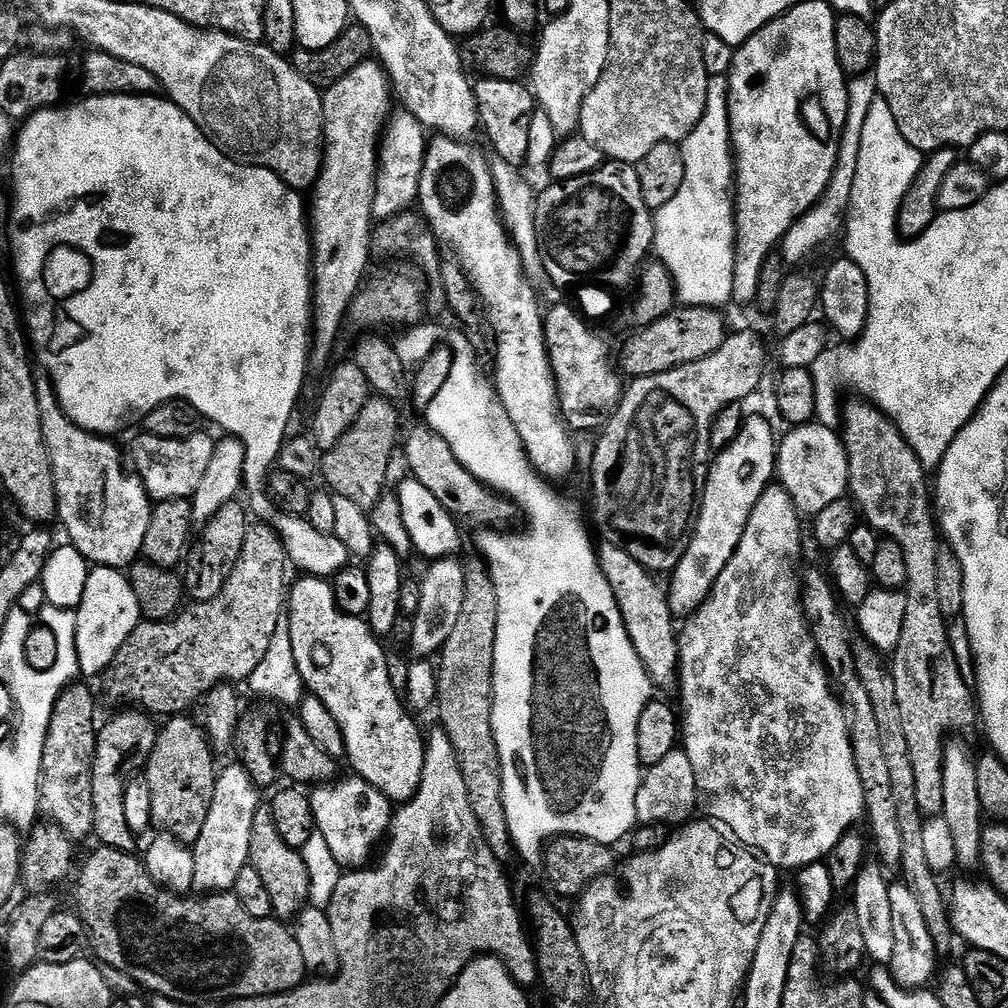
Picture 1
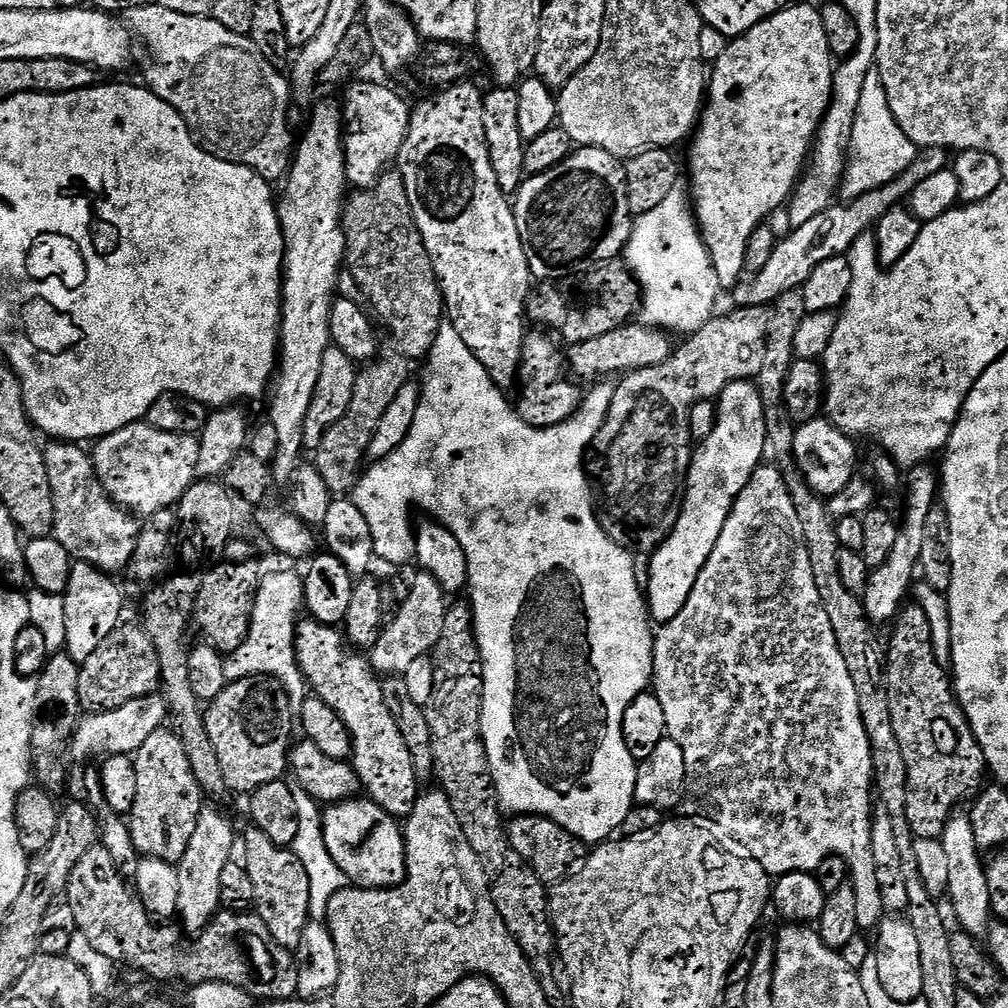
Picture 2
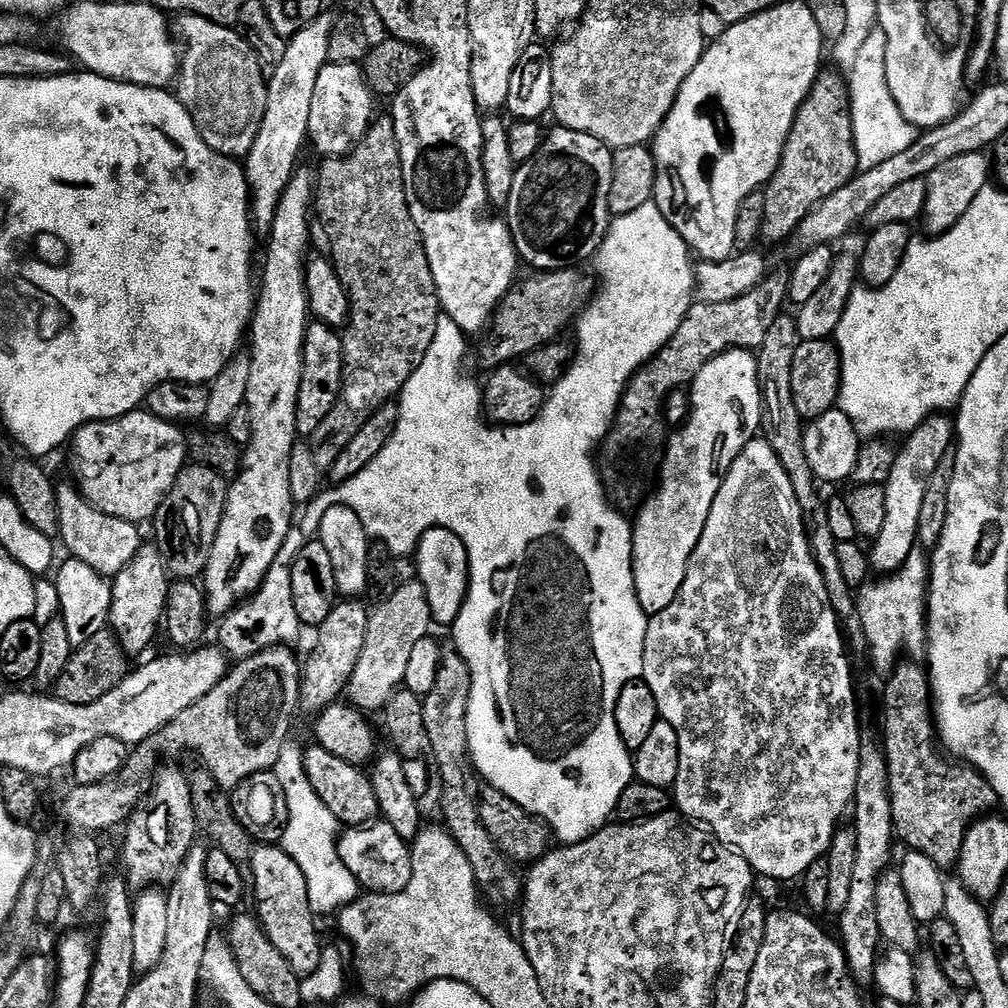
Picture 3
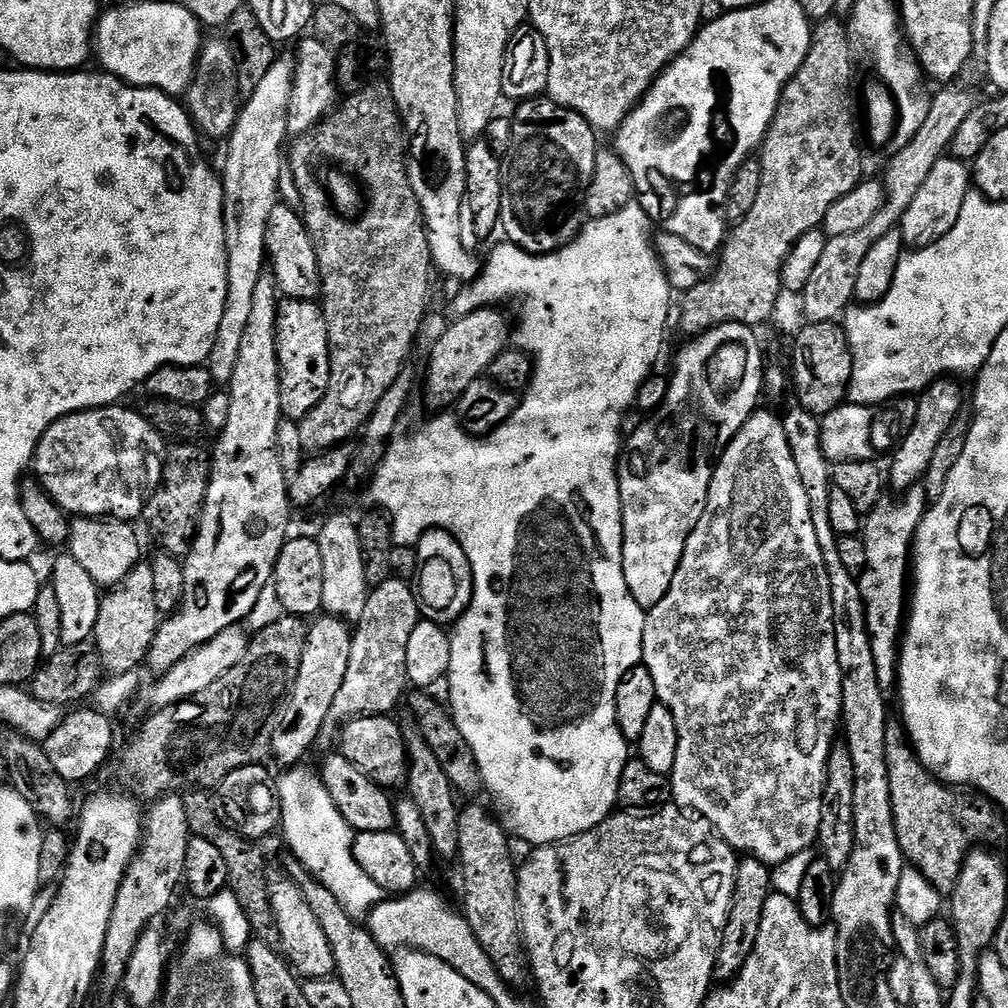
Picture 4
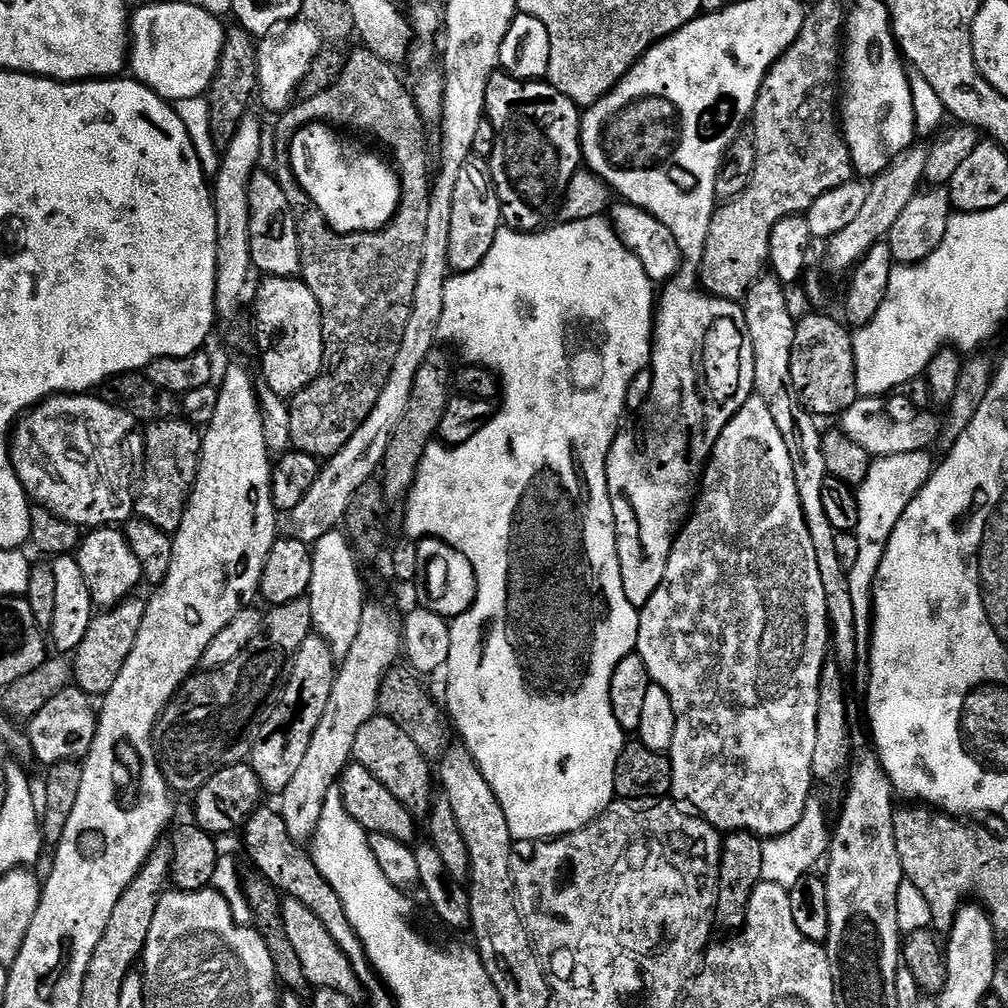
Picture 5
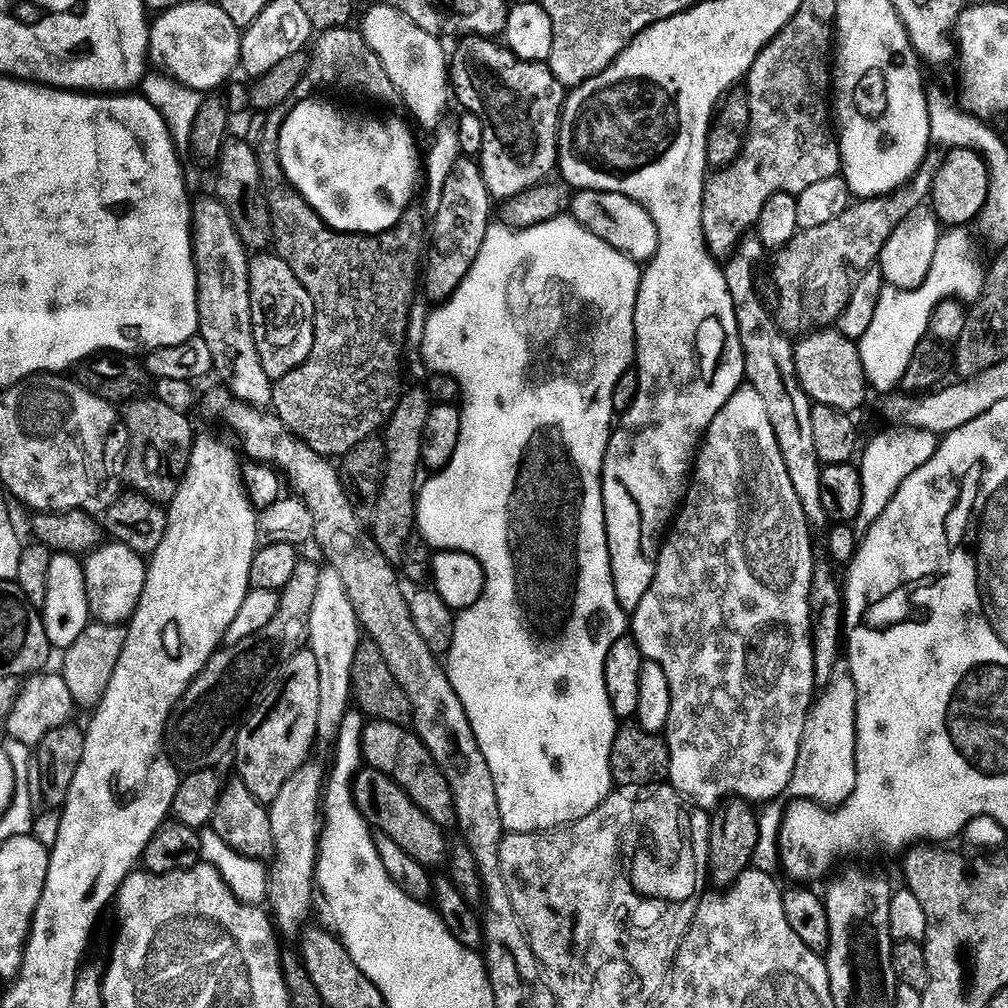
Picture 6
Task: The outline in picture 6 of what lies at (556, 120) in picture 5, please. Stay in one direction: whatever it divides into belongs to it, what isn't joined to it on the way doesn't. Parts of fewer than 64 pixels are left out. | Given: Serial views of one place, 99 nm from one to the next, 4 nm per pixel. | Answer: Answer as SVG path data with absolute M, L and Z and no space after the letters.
M468 38L463 41L464 44L460 49L457 50L456 56L454 52L454 76L458 78L459 87L456 90L455 87L455 95L456 92L460 98L461 104L464 106L463 109L466 109L469 113L472 113L476 116L480 116L482 123L484 123L485 130L485 142L482 146L482 150L478 157L478 163L480 165L480 169L482 170L482 174L486 178L486 186L490 190L490 194L492 195L493 201L496 202L507 202L530 190L531 188L536 188L539 184L545 183L549 179L548 176L551 172L555 173L558 168L558 161L560 158L560 121L564 114L564 102L566 99L566 89L563 84L558 82L558 78L554 78L554 74L552 73L552 69L548 67L547 63L543 64L531 64L530 62L526 62L525 60L519 60L514 53L511 52L503 43L497 42L492 38Z

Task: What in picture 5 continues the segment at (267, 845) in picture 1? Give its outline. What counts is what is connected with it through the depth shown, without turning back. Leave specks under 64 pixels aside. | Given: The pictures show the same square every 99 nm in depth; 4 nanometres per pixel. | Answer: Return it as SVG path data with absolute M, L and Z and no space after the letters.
M285 899L282 906L282 922L286 922L286 935L290 938L290 943L302 962L302 971L313 989L338 990L338 994L346 994L346 998L357 1002L365 999L366 993L358 974L354 974L354 966L350 966L346 954L338 950L338 942L330 938L326 926L322 926L320 919L310 909L302 906L302 902Z

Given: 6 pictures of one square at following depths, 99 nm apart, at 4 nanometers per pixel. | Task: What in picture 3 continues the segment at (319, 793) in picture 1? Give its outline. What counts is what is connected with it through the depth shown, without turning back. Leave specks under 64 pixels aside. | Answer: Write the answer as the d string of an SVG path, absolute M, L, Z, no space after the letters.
M383 822L361 824L358 828L348 828L339 842L342 862L346 862L346 870L354 874L361 889L372 894L393 896L396 892L404 892L410 886L412 849L409 841L398 838L394 826Z

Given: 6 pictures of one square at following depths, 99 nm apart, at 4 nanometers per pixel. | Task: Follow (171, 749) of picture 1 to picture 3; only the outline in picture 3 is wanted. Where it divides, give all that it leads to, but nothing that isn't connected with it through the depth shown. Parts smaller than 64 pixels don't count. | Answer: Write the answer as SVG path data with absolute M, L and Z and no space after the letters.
M161 767L152 782L152 792L127 820L127 828L128 833L124 836L124 864L128 867L128 887L133 893L139 894L147 888L172 885L192 845L198 840L198 825L187 775L176 768Z

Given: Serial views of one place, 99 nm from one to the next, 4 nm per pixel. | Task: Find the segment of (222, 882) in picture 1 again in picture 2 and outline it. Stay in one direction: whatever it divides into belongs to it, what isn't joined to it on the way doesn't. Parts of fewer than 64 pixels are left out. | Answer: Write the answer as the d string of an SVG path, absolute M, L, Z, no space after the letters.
M201 811L198 826L194 826L194 835L190 838L190 846L186 846L186 854L178 862L178 924L185 933L191 934L203 932L216 913L221 911L222 870L226 870L233 859L232 847L238 844L238 832L236 836L231 822L220 812L208 811Z

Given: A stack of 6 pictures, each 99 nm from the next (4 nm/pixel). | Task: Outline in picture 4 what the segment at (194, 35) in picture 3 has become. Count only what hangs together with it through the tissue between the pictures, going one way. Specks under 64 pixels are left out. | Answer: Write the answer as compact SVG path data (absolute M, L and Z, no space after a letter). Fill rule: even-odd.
M209 39L200 50L196 76L186 93L186 107L199 131L205 137L231 136L242 109L242 93L238 79L238 61L227 39ZM205 132L205 133L204 133Z

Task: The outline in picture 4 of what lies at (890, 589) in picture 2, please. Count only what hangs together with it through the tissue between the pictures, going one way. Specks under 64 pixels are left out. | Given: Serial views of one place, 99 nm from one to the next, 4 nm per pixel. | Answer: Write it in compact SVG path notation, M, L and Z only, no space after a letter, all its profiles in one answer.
M941 378L936 380L919 395L918 415L916 423L910 429L906 438L897 445L897 452L894 456L894 462L888 468L888 482L901 492L913 489L928 472L930 461L934 458L935 449L942 440L944 434L948 433L950 426L959 417L964 408L964 394L959 384L952 378Z

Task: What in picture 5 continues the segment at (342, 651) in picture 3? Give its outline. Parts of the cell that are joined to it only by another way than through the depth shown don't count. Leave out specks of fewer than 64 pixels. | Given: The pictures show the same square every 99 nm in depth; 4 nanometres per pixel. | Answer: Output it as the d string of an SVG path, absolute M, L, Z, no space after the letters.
M317 634L308 636L294 658L280 704L266 718L252 743L250 765L265 793L279 794L290 786L306 749L310 747L310 738L314 738L314 730L318 730L318 722L322 722L322 714L326 714L326 702L330 702L330 690L336 681L337 671L338 661L327 642Z

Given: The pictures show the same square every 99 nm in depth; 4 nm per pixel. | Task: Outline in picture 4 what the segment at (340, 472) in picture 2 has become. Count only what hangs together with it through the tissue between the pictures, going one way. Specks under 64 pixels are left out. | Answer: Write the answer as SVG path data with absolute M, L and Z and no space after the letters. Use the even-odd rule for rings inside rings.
M365 86L360 93L349 95L313 129L295 135L288 148L288 168L290 176L294 178L296 192L300 195L299 211L318 254L324 287L322 307L328 327L328 345L332 351L330 386L322 402L318 402L318 406L314 406L314 410L299 421L305 453L323 454L349 443L353 439L351 436L355 432L357 435L368 423L378 402L382 402L382 394L386 394L386 390L390 390L390 386L394 386L397 378L406 371L407 364L404 363L420 336L420 327L428 312L434 265L428 227L424 225L424 215L408 177L408 141L404 122L400 119L396 103L385 89L383 92L380 88ZM316 156L342 164L343 169L354 175L366 189L366 207L359 213L360 220L345 218L333 204L325 181L318 178Z

